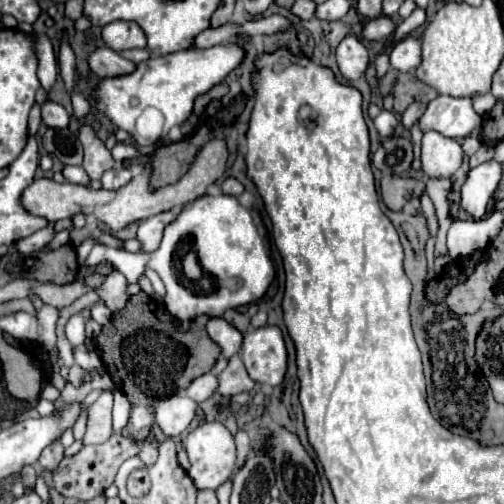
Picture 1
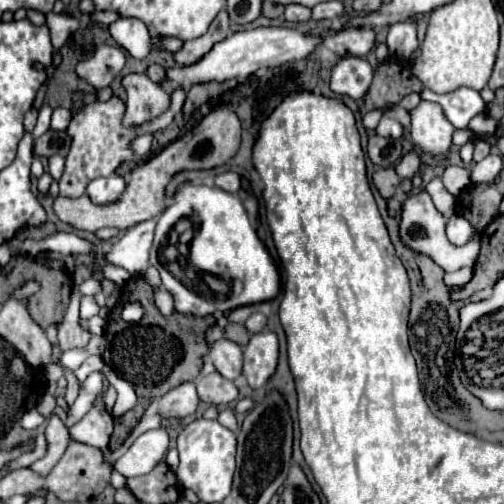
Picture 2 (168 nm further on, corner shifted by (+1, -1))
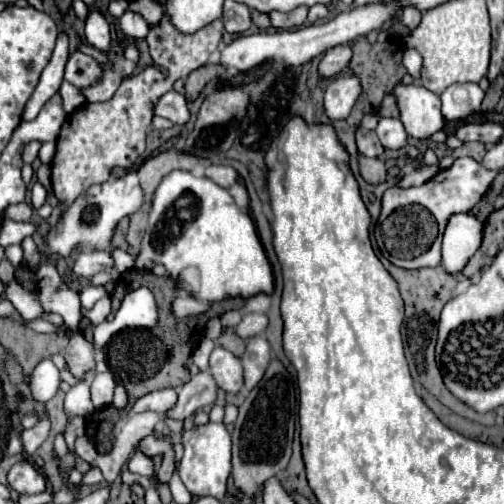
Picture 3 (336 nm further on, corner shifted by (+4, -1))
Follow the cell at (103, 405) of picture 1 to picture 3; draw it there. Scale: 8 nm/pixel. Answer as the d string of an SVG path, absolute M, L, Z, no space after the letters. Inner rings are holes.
M25 459L17 461L9 473L11 473L9 479L13 479L13 473L15 473L13 487L17 489L17 493L41 493L41 491L45 491L47 479L45 479L43 471L33 467L29 461L25 461Z

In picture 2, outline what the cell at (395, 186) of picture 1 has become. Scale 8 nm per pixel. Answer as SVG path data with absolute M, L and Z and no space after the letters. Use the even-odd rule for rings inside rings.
M378 169L378 171L372 175L372 181L374 181L376 189L380 191L380 195L382 195L384 199L392 197L394 191L396 191L396 187L400 185L400 177L396 175L394 169Z

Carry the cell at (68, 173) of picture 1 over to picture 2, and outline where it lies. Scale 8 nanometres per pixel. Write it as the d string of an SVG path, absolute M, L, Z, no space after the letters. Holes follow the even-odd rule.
M62 155L50 157L50 159L48 159L48 171L50 171L50 175L58 181L60 175L62 175L62 171L64 171L64 157L62 157Z

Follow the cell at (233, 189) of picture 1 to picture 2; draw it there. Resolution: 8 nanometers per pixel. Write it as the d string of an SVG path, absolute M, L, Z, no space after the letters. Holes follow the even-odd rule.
M226 171L226 173L220 173L214 177L214 183L228 191L228 193L236 193L240 189L240 175L238 173L232 173L232 171Z

